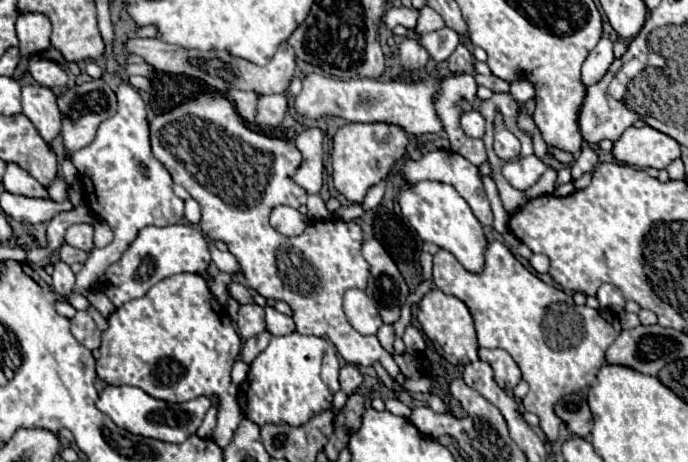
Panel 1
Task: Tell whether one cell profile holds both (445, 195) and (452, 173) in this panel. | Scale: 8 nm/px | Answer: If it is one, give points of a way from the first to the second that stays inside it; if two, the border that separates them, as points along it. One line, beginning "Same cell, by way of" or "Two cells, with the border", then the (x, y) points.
Two cells, with the border (404, 188), (415, 186), (415, 183), (423, 181), (449, 184), (468, 202), (474, 216), (483, 225)

